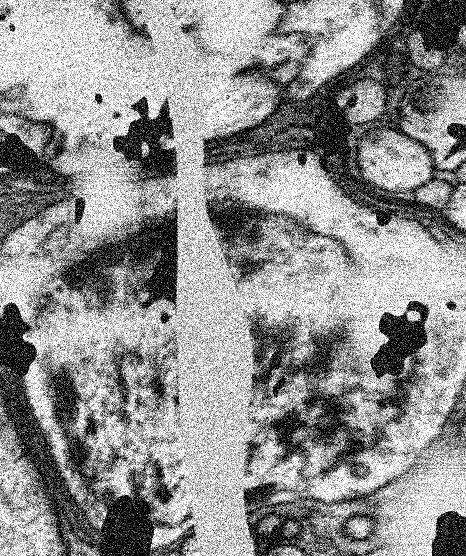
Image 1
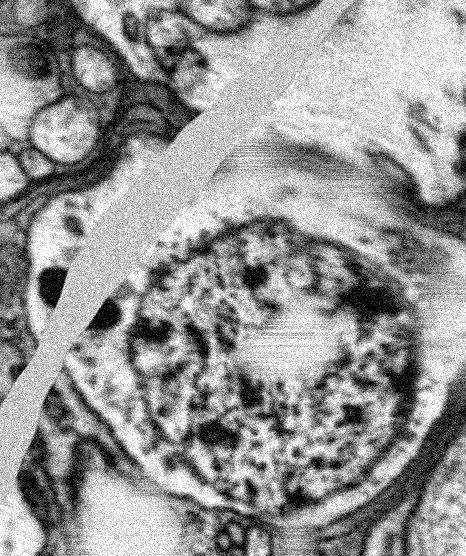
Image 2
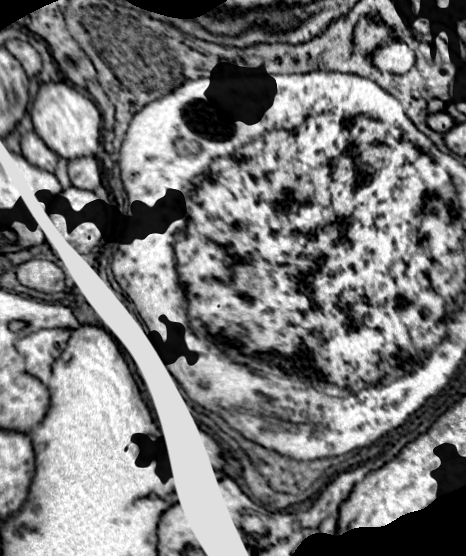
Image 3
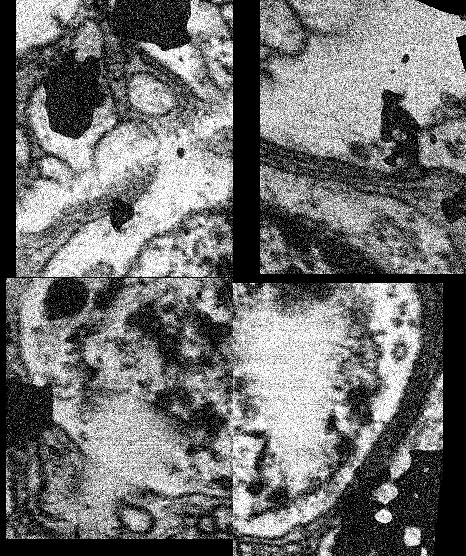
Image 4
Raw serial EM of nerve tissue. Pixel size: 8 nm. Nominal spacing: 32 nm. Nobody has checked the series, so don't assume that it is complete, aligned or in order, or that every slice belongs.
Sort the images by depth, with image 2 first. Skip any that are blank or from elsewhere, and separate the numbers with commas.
2, 3, 4, 1

